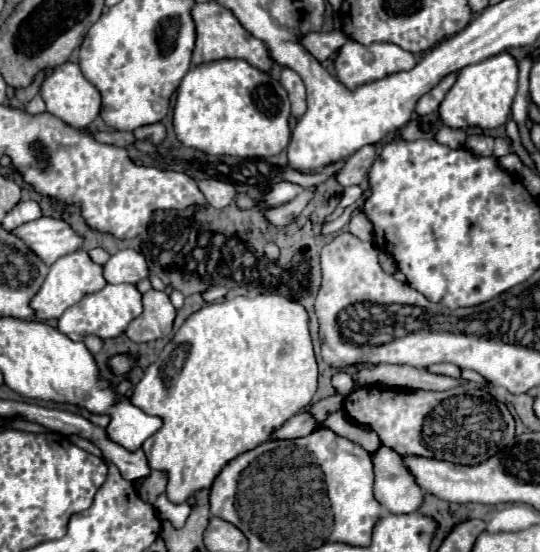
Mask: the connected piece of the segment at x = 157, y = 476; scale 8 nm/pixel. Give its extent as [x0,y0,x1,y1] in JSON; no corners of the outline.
[136,470,166,504]

